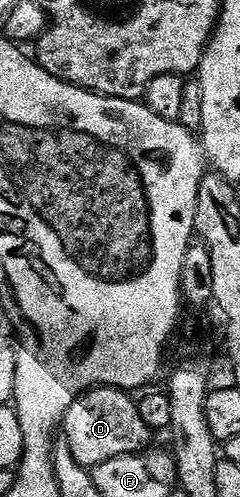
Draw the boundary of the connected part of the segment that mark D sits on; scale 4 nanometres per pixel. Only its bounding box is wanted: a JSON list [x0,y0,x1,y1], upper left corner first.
[62,386,154,468]

